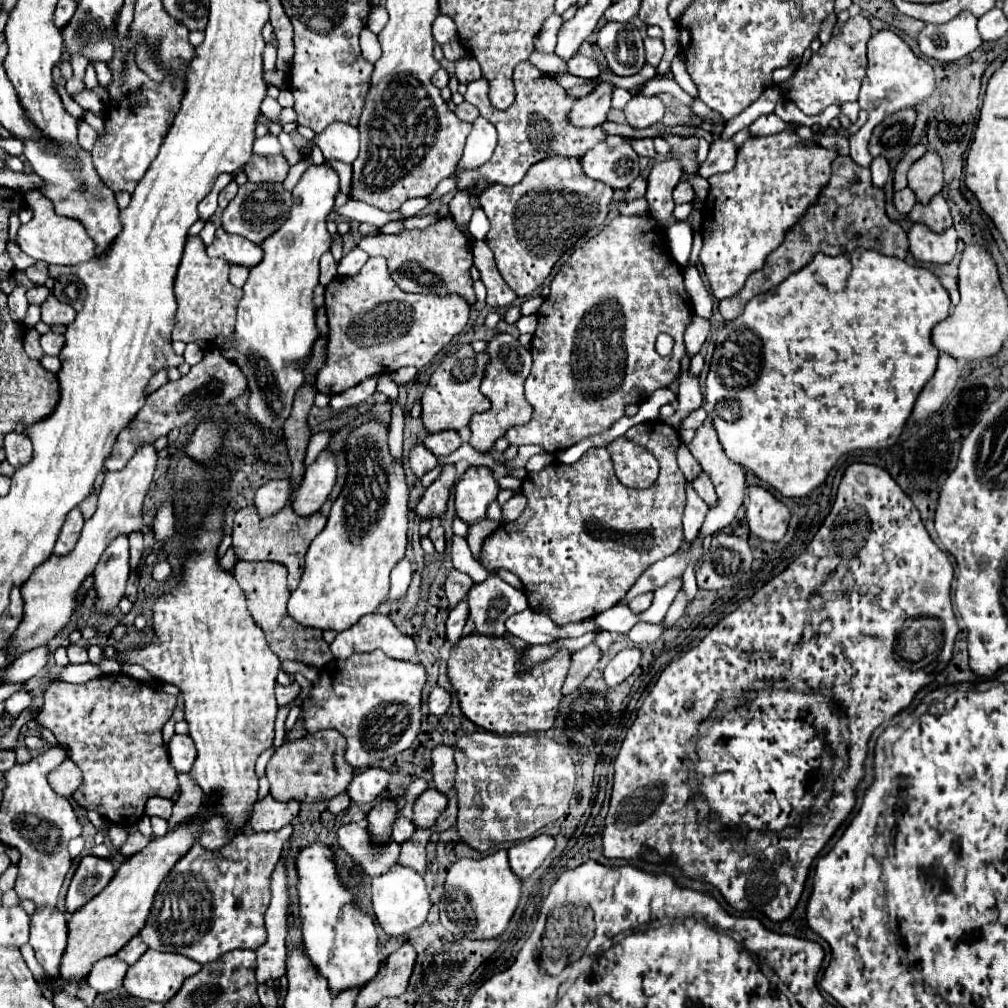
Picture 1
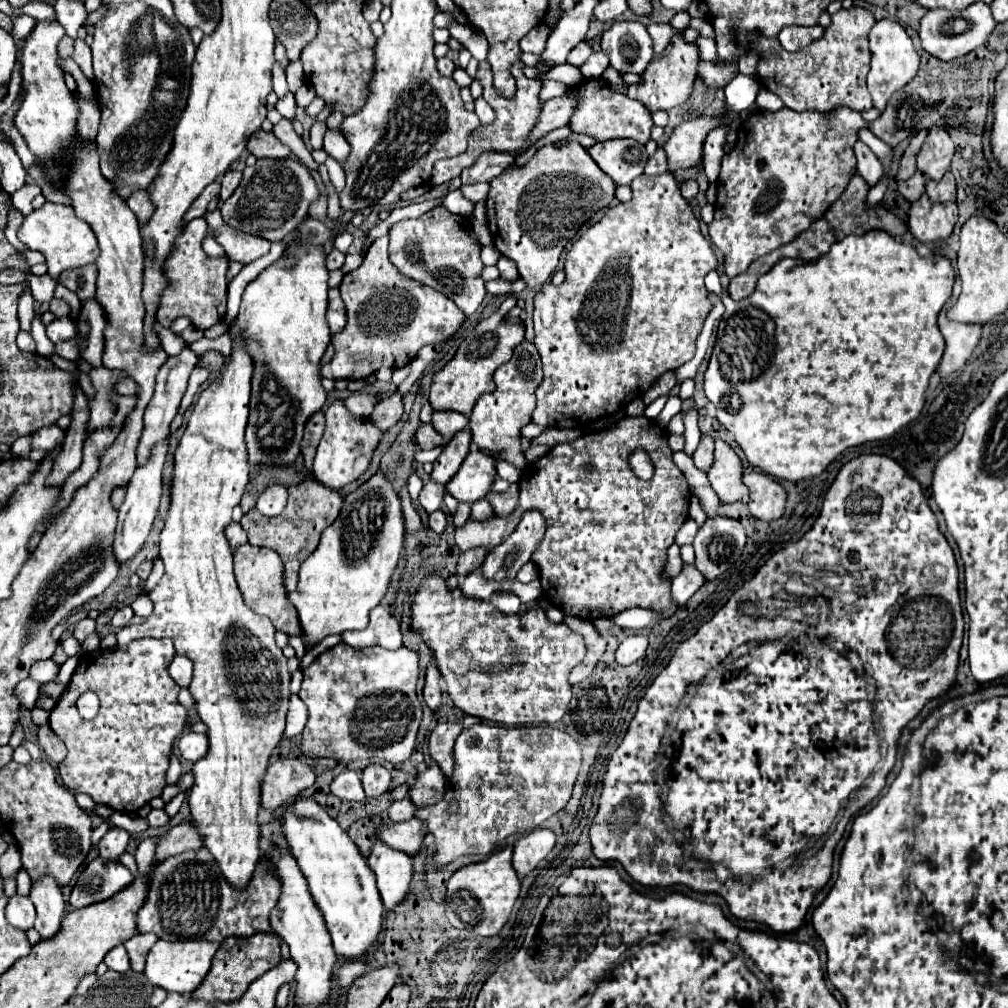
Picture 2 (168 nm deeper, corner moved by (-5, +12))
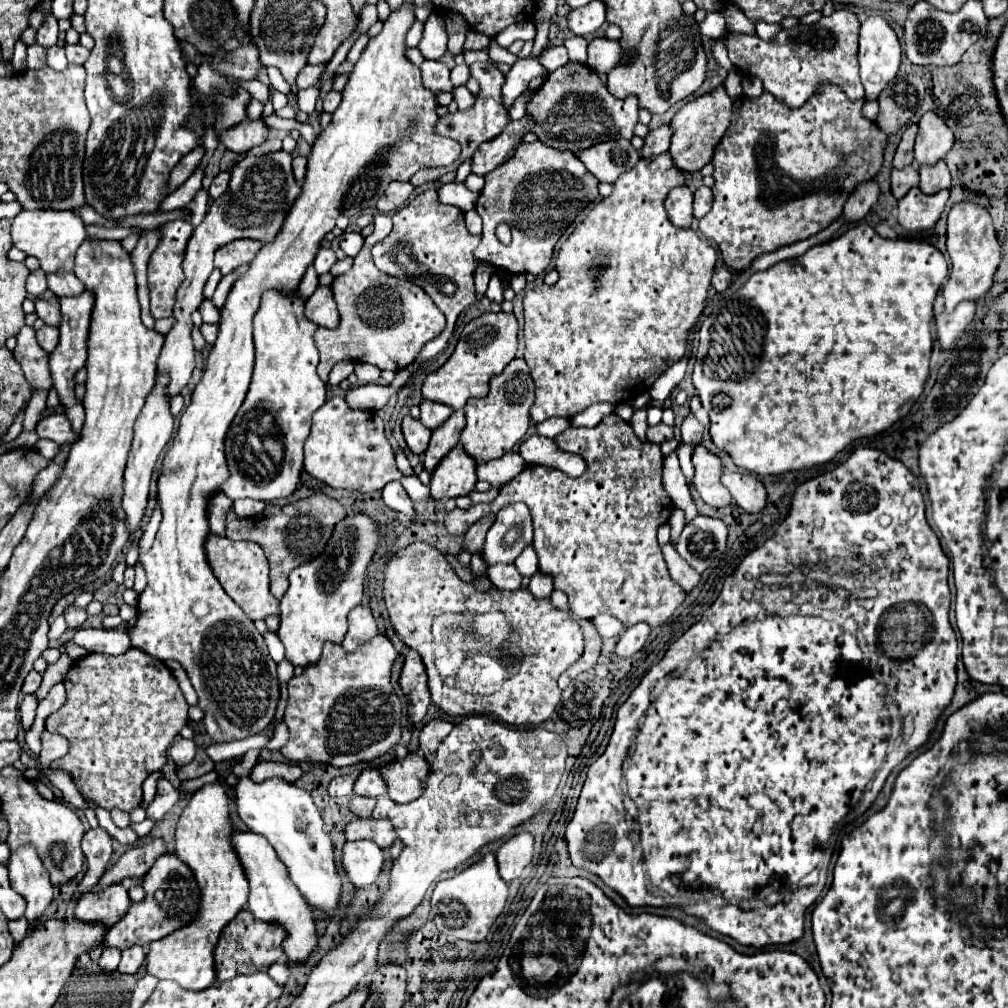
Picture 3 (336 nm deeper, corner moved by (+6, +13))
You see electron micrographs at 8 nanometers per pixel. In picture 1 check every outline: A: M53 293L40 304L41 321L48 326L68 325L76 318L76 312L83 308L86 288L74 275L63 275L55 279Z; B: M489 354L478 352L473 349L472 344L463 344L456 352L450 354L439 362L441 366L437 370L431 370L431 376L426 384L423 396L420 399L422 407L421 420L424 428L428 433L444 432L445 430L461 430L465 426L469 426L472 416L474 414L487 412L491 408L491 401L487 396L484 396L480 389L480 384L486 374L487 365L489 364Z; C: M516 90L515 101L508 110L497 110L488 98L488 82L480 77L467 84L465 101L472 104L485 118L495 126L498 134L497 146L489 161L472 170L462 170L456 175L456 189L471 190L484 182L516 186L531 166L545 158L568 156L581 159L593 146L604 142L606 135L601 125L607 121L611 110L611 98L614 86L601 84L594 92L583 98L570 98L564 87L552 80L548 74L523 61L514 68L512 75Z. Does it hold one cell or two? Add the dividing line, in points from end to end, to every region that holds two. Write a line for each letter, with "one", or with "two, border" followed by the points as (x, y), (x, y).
A: two, border (52, 294), (64, 302), (76, 311)
B: one
C: two, border (576, 99), (565, 118), (572, 125), (579, 128), (600, 125)

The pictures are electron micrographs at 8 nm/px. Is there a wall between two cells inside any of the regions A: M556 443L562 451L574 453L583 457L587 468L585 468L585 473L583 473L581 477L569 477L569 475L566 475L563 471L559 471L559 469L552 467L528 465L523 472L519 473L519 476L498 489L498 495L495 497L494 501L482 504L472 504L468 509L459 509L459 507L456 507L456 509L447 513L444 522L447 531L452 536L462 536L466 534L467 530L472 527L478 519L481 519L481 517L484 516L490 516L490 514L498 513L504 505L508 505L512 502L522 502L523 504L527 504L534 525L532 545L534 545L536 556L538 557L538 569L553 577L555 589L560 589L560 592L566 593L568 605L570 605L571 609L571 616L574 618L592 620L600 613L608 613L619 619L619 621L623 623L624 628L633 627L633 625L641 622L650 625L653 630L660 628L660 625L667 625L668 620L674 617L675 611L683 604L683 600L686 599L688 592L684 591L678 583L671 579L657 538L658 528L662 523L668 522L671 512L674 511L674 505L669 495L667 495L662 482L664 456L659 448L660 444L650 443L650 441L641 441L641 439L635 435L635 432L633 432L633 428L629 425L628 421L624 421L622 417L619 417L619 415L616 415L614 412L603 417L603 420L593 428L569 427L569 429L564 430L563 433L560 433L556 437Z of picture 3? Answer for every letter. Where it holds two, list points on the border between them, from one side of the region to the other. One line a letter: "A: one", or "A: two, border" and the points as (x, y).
A: one

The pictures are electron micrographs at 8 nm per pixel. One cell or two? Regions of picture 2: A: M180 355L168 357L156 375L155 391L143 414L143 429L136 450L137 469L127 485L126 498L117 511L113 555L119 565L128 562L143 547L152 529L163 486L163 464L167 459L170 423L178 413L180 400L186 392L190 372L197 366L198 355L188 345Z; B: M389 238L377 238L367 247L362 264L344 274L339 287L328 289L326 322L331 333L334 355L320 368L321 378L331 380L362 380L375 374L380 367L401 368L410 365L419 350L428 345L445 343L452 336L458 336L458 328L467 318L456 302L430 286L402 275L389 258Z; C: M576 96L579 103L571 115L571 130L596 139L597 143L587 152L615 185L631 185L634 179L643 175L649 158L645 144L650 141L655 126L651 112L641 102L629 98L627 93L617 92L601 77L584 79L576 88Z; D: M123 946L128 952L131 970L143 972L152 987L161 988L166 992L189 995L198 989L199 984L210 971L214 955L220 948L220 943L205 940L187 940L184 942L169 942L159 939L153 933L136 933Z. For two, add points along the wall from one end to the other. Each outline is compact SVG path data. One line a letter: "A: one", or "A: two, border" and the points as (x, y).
A: two, border (167, 439), (158, 443), (152, 449), (149, 459), (137, 467)
B: two, border (339, 287), (338, 290), (343, 302), (346, 320), (339, 331), (331, 334)
C: two, border (597, 141), (612, 138), (630, 138), (644, 145)
D: two, border (159, 939), (148, 950), (143, 971)

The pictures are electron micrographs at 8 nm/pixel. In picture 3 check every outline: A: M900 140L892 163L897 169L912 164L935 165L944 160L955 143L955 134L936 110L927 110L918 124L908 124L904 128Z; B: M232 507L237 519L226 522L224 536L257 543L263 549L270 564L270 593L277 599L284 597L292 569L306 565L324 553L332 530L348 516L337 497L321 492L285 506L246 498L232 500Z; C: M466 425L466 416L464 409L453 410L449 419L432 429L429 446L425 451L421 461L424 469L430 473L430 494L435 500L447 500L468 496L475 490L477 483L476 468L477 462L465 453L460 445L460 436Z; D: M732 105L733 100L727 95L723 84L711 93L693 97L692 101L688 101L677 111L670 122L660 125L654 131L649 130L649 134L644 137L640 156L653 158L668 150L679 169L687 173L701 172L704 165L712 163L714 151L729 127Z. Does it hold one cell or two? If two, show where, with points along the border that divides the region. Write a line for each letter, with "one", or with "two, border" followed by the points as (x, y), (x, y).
A: two, border (918, 124), (913, 145), (914, 163)
B: two, border (267, 503), (258, 514), (242, 519), (237, 518)
C: two, border (459, 444), (434, 467), (430, 474)
D: two, border (670, 121), (671, 135), (668, 149)

